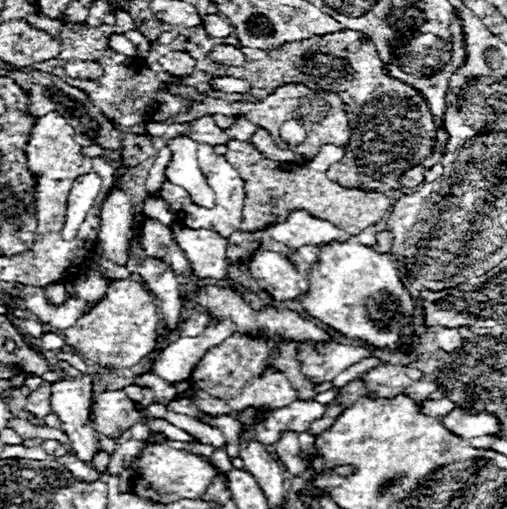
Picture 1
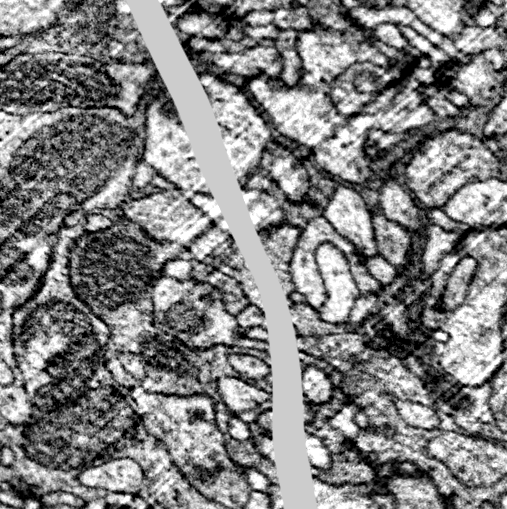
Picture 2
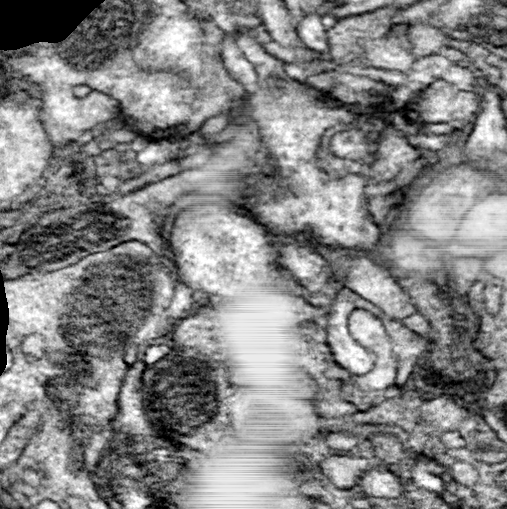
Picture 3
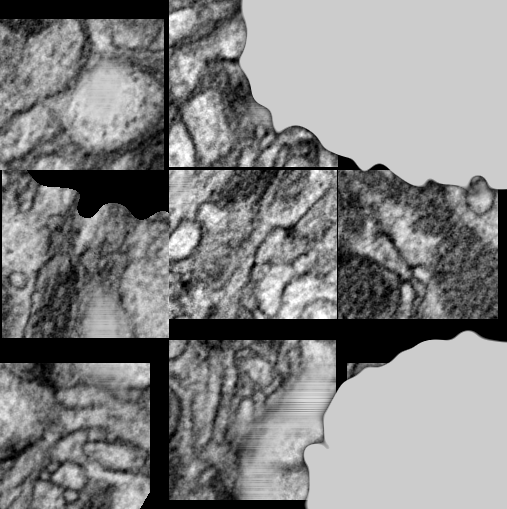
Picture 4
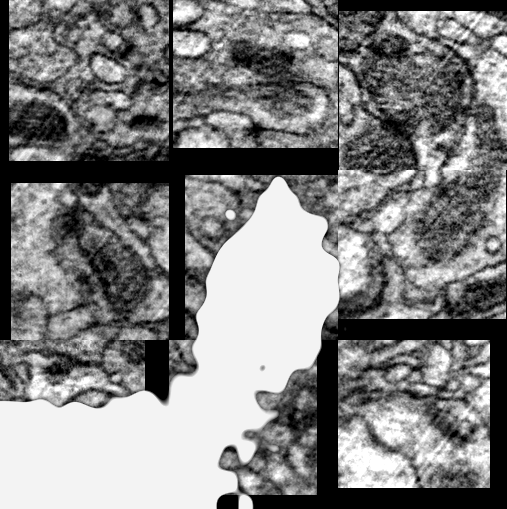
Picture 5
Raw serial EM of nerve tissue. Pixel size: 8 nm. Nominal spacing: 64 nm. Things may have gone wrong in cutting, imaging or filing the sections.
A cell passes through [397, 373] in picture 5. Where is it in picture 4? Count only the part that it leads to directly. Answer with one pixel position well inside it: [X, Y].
[246, 420]

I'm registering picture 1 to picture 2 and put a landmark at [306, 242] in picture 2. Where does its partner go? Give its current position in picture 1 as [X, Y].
[231, 206]

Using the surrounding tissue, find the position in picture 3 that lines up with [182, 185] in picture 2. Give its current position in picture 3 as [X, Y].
[222, 290]

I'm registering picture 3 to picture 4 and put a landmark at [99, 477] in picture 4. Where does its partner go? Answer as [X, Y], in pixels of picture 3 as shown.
[297, 9]

